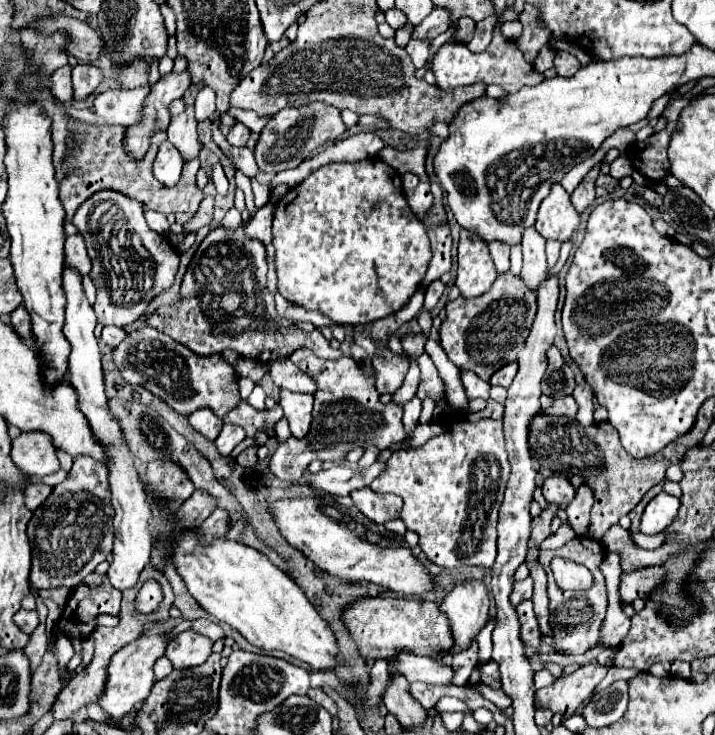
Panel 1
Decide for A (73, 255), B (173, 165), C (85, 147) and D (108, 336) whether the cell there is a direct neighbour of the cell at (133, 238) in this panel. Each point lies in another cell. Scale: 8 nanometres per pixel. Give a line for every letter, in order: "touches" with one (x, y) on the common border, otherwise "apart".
A: touches (86, 251)
B: apart
C: touches (110, 190)
D: touches (114, 325)

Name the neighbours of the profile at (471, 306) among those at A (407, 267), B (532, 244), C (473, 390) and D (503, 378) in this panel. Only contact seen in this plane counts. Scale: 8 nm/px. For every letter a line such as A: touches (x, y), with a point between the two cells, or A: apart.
A: apart
B: touches (526, 287)
C: touches (476, 375)
D: touches (500, 368)

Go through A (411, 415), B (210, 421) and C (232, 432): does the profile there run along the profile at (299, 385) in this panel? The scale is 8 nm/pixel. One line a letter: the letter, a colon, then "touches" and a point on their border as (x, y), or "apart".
A: apart
B: apart
C: apart

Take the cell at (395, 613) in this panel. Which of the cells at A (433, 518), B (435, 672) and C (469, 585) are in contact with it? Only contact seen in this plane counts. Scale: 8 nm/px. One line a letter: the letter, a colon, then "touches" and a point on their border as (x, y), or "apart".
A: apart
B: touches (417, 655)
C: touches (451, 630)

